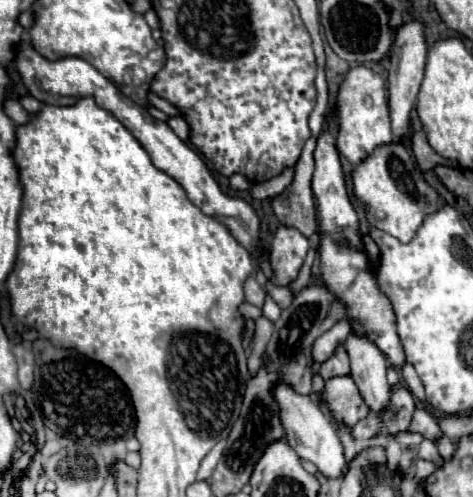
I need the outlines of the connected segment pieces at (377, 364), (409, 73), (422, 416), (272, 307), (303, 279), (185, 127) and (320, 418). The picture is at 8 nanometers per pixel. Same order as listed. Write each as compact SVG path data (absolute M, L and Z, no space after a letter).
M349 334L345 350L351 360L351 378L357 384L369 412L383 412L389 408L389 384L387 384L387 360L379 348L367 338Z
M407 22L395 32L395 42L391 48L391 66L389 66L389 112L391 112L391 130L393 136L403 140L409 134L409 112L417 100L417 92L425 72L425 32L419 22Z
M417 410L417 412L413 414L409 432L419 432L419 434L423 434L425 438L429 438L431 442L437 442L437 440L443 436L439 424L435 422L435 418L433 418L427 410Z
M267 294L264 306L262 308L263 315L273 323L280 318L282 310Z
M311 248L308 251L304 265L302 266L297 279L288 286L288 288L293 293L293 296L297 296L297 294L309 284L312 266L315 261L316 254L317 254L316 249Z
M169 118L167 124L173 128L173 132L175 132L181 140L187 140L187 138L189 138L189 124L187 124L183 118Z
M287 386L275 388L275 400L279 400L279 406L281 406L281 416L283 416L283 426L285 426L285 432L287 432L287 442L299 454L299 458L313 462L317 466L317 470L329 480L341 478L345 468L347 468L347 460L345 460L345 454L343 454L343 444L339 440L339 434L337 434L335 426L321 412L321 408L309 396L299 396L297 392L291 392L291 388L287 388Z

